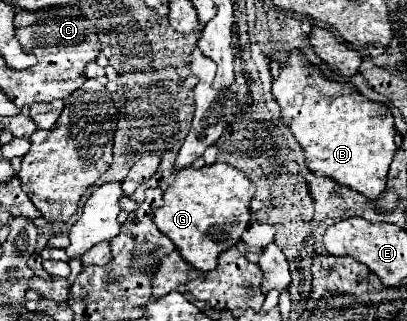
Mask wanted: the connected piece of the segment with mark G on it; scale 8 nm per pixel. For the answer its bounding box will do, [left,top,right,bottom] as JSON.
[153,162,253,272]

